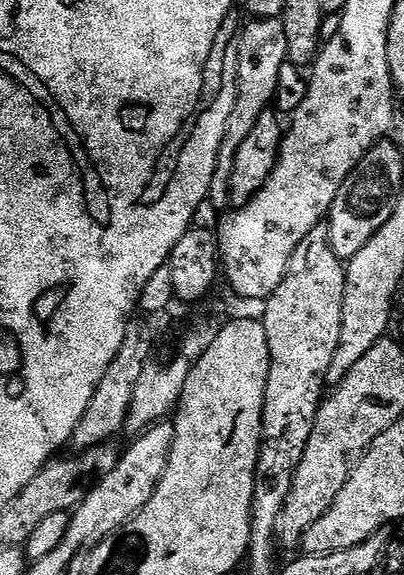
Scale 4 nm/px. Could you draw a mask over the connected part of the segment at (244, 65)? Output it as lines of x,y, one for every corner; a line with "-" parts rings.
258,18
250,21
252,24
242,29
237,40
236,49
236,80
239,82
238,98
235,100
234,112
227,126
226,136
223,139
218,162
215,164
216,181
223,182
228,179
231,168
234,166
234,156
241,142
250,129
250,123
245,122
245,106
250,119
256,119
264,110
263,98
275,91
275,79
281,66
288,59
287,36
282,19
261,20

